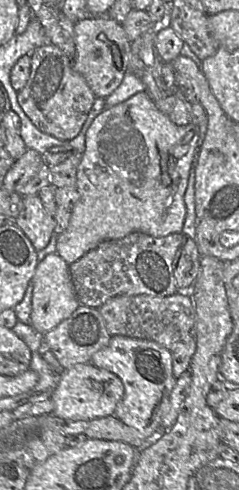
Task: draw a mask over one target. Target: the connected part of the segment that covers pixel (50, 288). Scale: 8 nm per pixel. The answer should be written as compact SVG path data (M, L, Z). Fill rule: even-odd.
M56 253L49 254L38 262L31 279L31 285L32 309L30 325L41 334L56 327L80 306L72 284L69 264Z

